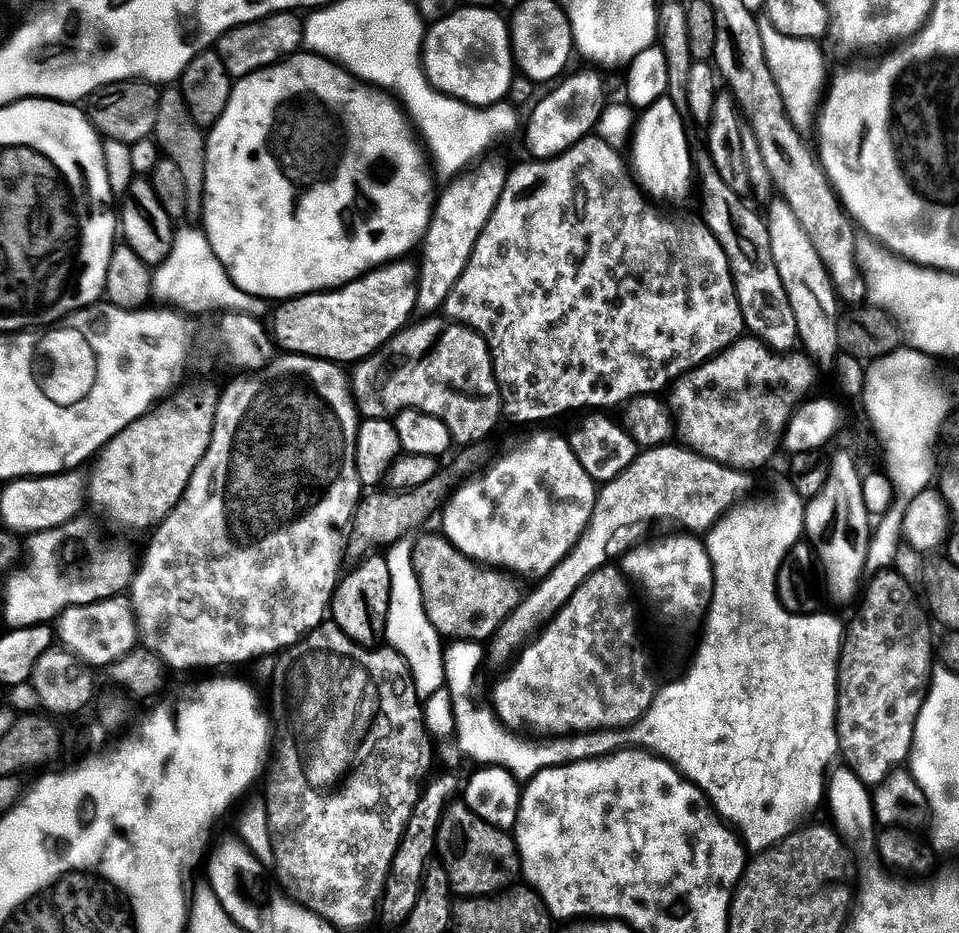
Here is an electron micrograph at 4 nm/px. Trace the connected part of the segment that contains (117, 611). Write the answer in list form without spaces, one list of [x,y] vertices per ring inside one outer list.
[[[124,598],[99,600],[97,604],[67,608],[55,621],[54,636],[59,643],[60,640],[64,643],[61,644],[63,651],[75,656],[81,664],[92,670],[104,670],[137,647],[136,613],[132,611],[131,603]]]

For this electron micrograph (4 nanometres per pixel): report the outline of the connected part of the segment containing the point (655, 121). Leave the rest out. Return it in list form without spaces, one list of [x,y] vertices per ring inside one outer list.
[[[671,98],[654,102],[654,106],[639,113],[630,136],[632,168],[640,179],[639,187],[656,200],[684,200],[692,192],[692,160],[688,157],[688,132],[684,129],[680,112],[681,109]]]

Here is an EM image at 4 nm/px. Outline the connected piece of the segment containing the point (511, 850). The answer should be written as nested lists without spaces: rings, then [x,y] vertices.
[[[453,802],[444,811],[436,839],[436,850],[439,863],[443,864],[452,883],[453,893],[460,898],[507,893],[522,876],[520,851],[516,848],[515,839],[505,829],[482,822],[478,814],[470,811],[463,802]]]

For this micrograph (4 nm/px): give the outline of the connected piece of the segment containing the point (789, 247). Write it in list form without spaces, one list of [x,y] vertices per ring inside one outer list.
[[[782,199],[774,202],[766,211],[766,223],[770,234],[770,250],[774,254],[774,266],[778,266],[778,278],[786,286],[786,298],[794,306],[794,322],[798,322],[799,343],[804,344],[803,351],[811,356],[821,369],[837,367],[842,356],[840,343],[840,325],[842,315],[836,306],[838,297],[832,286],[832,279],[824,263],[818,258],[818,252],[808,238],[798,218],[790,210],[788,203]]]

